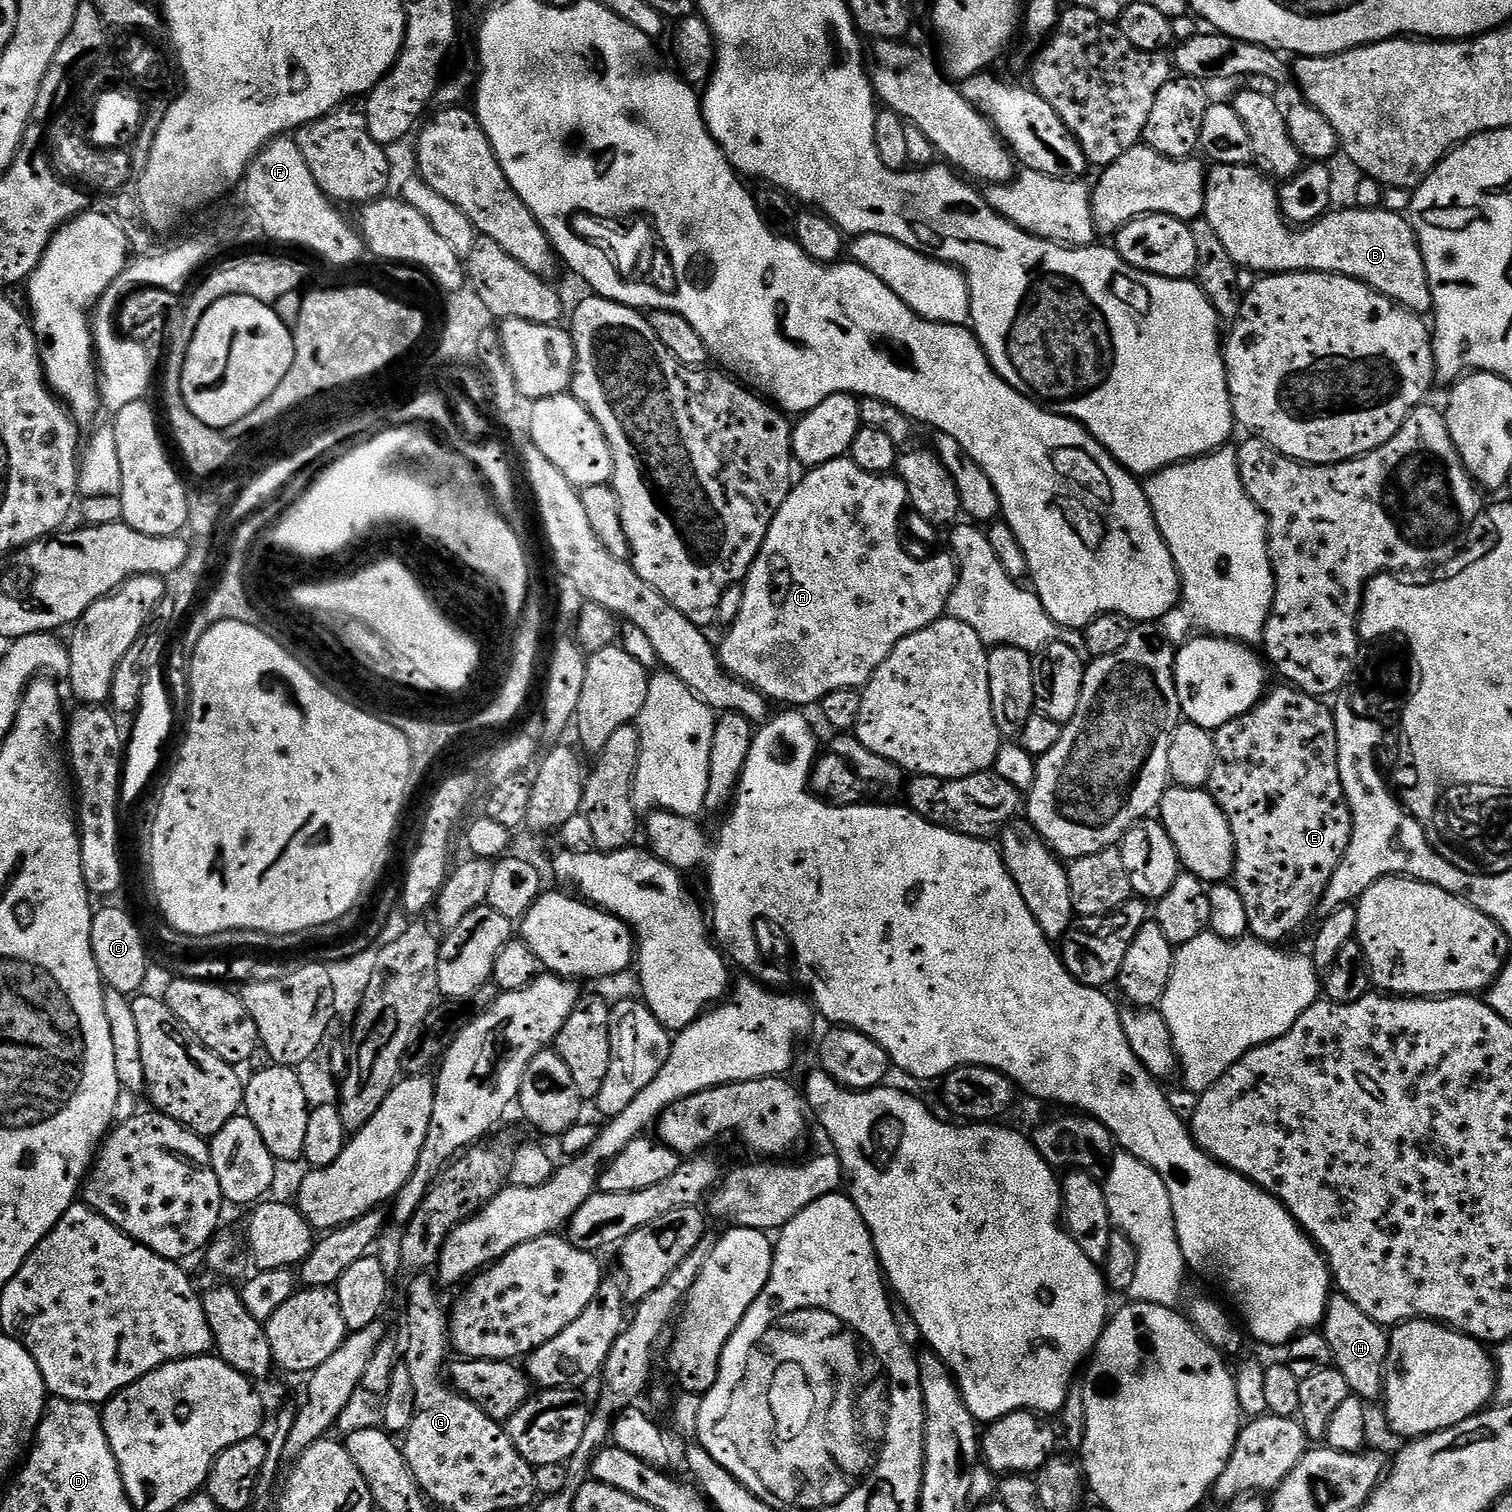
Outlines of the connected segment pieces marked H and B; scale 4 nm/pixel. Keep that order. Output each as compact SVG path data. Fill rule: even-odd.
M1339 1292L1333 1293L1328 1299L1322 1331L1330 1343L1333 1365L1342 1370L1353 1395L1363 1400L1377 1399L1383 1393L1384 1367L1390 1339L1387 1331Z
M1212 164L1204 173L1204 185L1206 186L1206 202L1204 203L1203 219L1210 222L1210 227L1218 234L1218 239L1222 242L1222 246L1226 246L1226 251L1230 253L1230 258L1234 258L1234 262L1241 269L1247 270L1247 268L1249 268L1252 272L1260 272L1256 274L1279 274L1282 272L1333 272L1335 276L1351 276L1353 280L1360 280L1364 284L1370 285L1373 292L1380 292L1383 296L1389 296L1395 304L1400 304L1404 308L1409 308L1409 310L1414 313L1428 314L1432 312L1432 295L1430 294L1428 275L1426 274L1426 266L1424 265L1424 259L1422 258L1420 243L1416 241L1416 231L1412 229L1411 223L1409 223L1403 215L1400 217L1396 212L1387 212L1383 206L1377 206L1375 208L1351 206L1352 208L1344 208L1341 212L1336 212L1337 210L1329 210L1312 224L1305 224L1299 230L1294 230L1293 225L1285 220L1282 210L1280 209L1280 194L1277 185L1273 183L1269 177L1265 176L1259 168L1255 166L1243 168L1235 164Z

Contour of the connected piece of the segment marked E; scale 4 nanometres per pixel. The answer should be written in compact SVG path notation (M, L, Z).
M1291 686L1273 687L1265 695L1264 699L1251 708L1246 714L1226 722L1226 726L1215 729L1216 757L1214 758L1214 770L1210 770L1210 778L1206 785L1206 791L1212 795L1214 802L1226 814L1230 822L1230 830L1234 834L1234 846L1236 847L1236 867L1234 869L1234 883L1238 894L1242 894L1242 902L1246 905L1246 918L1248 919L1249 933L1255 939L1263 940L1265 944L1279 945L1280 940L1300 932L1304 923L1311 918L1320 907L1320 899L1342 858L1346 854L1346 846L1350 846L1352 837L1352 811L1348 805L1348 799L1342 786L1340 777L1340 747L1336 737L1336 718L1331 707L1327 708L1323 699L1311 696L1298 688Z

